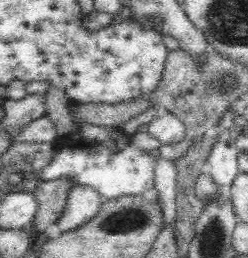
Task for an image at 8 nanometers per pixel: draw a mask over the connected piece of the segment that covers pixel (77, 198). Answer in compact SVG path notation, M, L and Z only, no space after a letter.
M75 183L68 193L66 207L55 224L61 232L77 229L100 212L103 202L96 189Z

